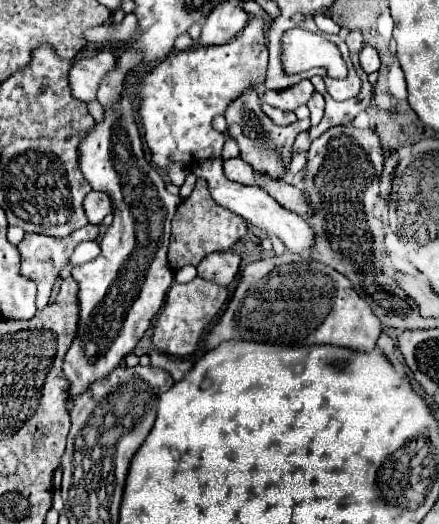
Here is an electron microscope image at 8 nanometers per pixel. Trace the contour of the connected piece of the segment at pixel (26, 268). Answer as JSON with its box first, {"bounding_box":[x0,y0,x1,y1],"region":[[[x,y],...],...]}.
{"bounding_box":[18,224,100,310],"region":[[[92,224],[72,232],[66,238],[52,238],[52,236],[42,236],[42,234],[26,234],[24,236],[24,240],[18,244],[18,252],[20,252],[20,258],[22,258],[20,270],[22,270],[22,276],[34,280],[36,286],[38,286],[38,298],[36,298],[38,310],[42,310],[48,304],[52,286],[54,286],[56,278],[60,276],[60,270],[68,264],[68,258],[72,256],[76,244],[80,244],[82,240],[96,240],[98,236],[100,236],[100,226],[92,226]]]}

